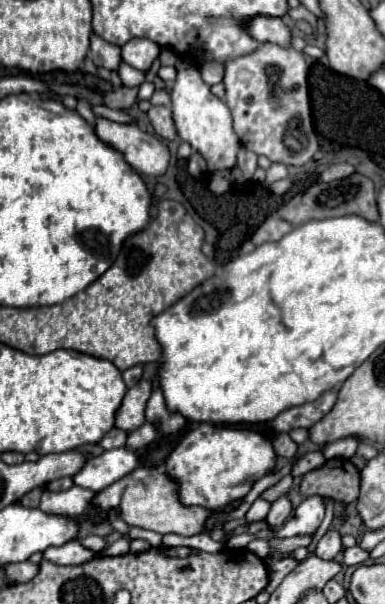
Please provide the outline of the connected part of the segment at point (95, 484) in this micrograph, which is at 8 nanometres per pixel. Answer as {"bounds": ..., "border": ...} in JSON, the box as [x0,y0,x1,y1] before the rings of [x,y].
{"bounds":[73,448,141,492],"border":[[[125,448],[107,450],[87,460],[83,468],[77,474],[73,474],[73,484],[99,492],[123,478],[125,474],[129,474],[139,464],[139,454],[141,452],[131,452]]]}

